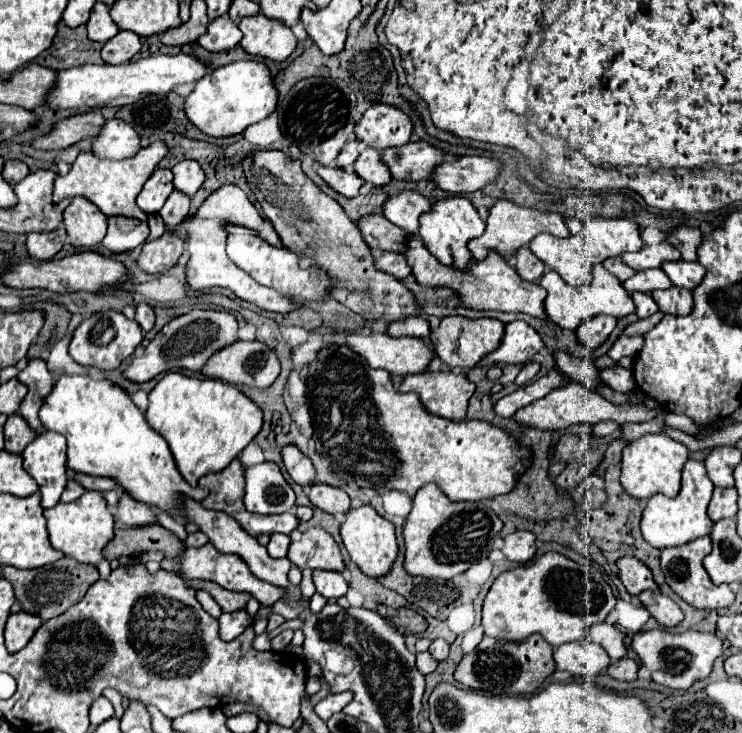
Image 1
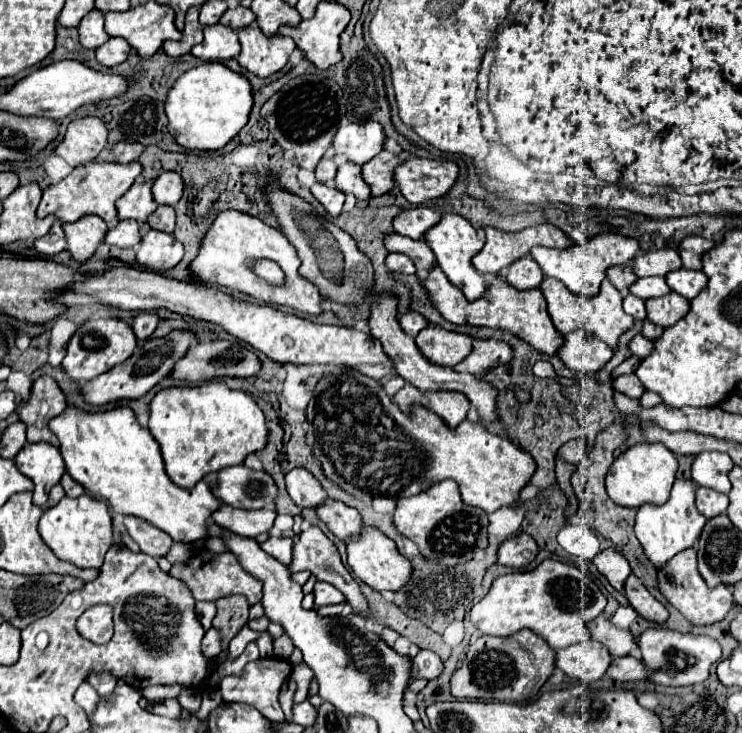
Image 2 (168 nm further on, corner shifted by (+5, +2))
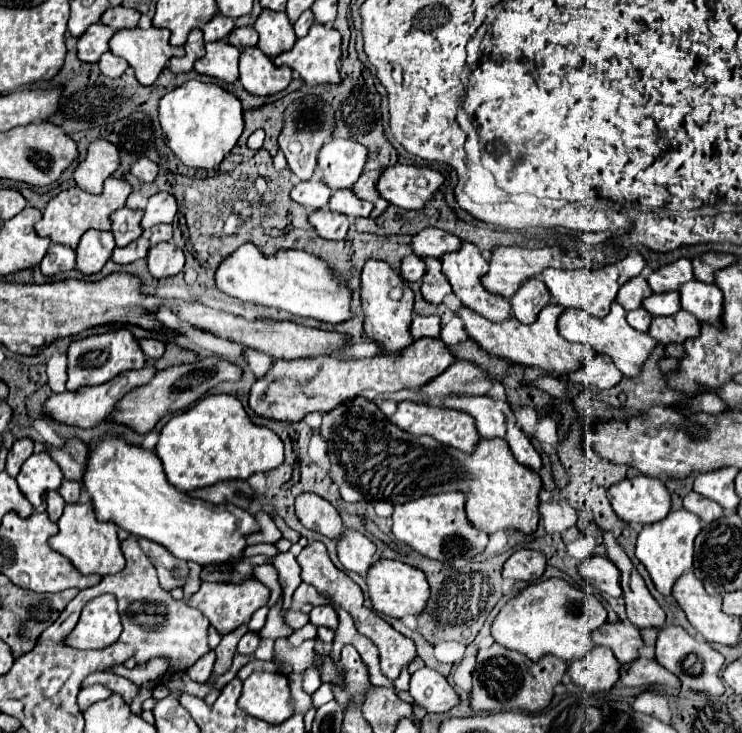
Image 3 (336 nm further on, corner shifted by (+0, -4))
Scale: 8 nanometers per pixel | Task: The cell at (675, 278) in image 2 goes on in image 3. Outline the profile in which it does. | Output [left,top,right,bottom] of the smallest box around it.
[680,280,724,328]

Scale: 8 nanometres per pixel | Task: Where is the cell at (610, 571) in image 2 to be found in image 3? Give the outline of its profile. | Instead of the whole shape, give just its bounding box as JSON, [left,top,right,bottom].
[580,556,622,596]

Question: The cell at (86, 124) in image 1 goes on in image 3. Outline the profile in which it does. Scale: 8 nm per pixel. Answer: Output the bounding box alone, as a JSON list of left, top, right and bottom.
[74,140,120,194]

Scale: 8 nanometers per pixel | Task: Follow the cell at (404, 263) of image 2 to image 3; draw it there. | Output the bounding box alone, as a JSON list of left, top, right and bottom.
[400,254,426,282]

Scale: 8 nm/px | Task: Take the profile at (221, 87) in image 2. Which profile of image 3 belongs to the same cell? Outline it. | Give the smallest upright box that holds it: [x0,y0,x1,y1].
[158,80,244,170]

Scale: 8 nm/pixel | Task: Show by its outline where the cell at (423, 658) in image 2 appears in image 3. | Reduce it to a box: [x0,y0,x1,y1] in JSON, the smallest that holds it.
[410,666,460,714]

